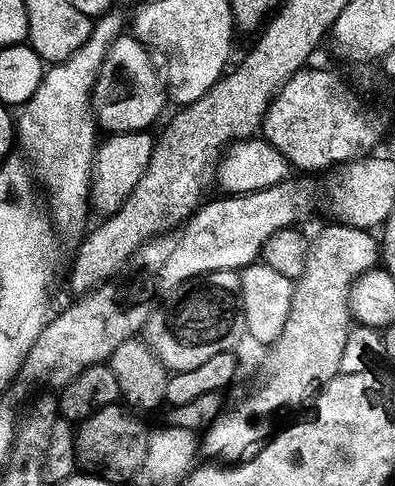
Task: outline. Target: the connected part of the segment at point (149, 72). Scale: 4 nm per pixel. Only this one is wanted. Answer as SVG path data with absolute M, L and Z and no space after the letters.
M131 33L119 35L111 42L93 88L93 115L105 132L146 132L150 123L162 113L165 79L159 76L150 54L152 52Z

